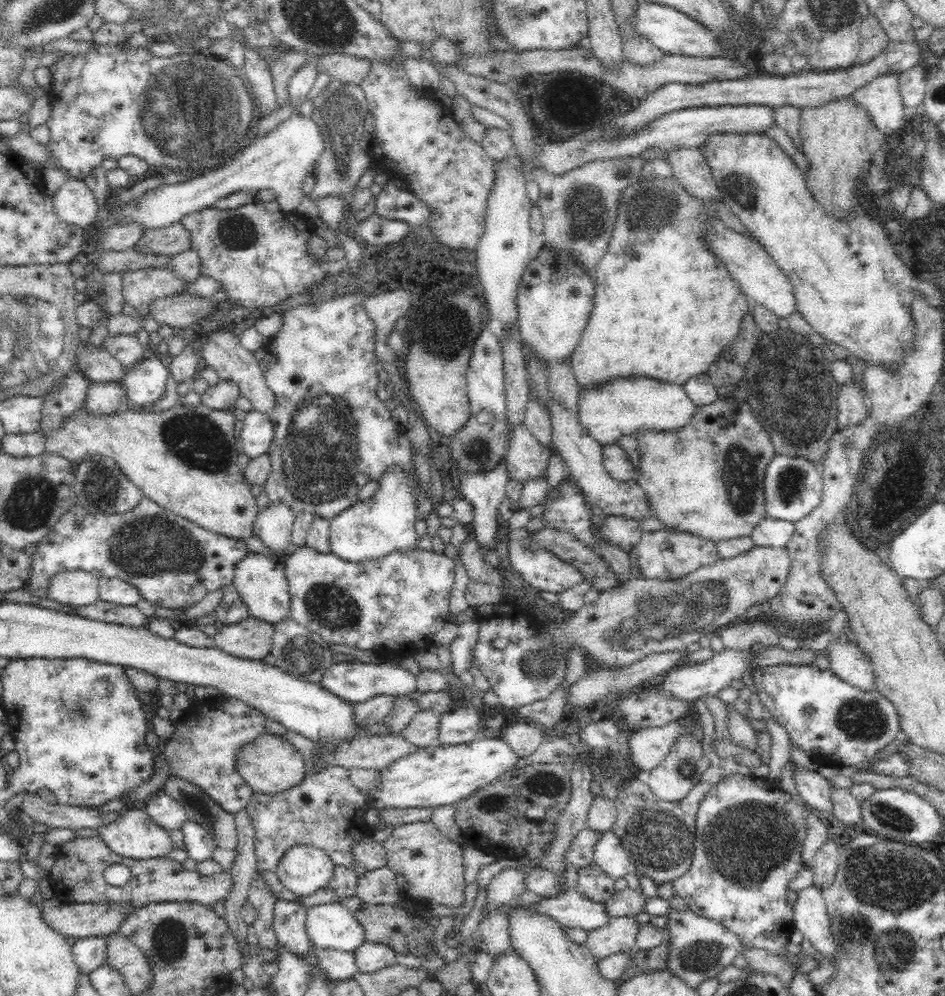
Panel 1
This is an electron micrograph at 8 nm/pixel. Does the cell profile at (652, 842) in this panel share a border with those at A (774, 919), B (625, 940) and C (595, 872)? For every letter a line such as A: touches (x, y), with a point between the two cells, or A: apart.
A: touches (695, 827)
B: apart
C: apart

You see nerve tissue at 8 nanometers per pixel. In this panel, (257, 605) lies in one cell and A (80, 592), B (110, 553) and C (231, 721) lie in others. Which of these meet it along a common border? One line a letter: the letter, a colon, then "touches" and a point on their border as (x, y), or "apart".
A: apart
B: touches (234, 567)
C: apart

